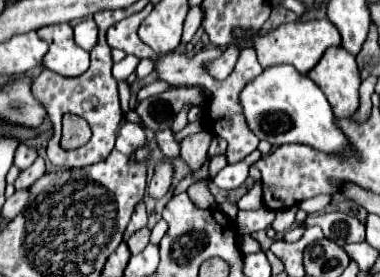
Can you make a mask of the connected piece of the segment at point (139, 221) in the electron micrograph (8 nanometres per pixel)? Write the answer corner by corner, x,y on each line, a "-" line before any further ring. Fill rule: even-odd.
139,201
139,203
137,203
137,207
135,207
135,211
133,211
133,217
131,217
129,225
127,225
127,231
125,231
125,241
129,239
131,231
135,231
135,229
141,229
141,227
145,227
145,225
147,225
147,213
145,213
145,201

